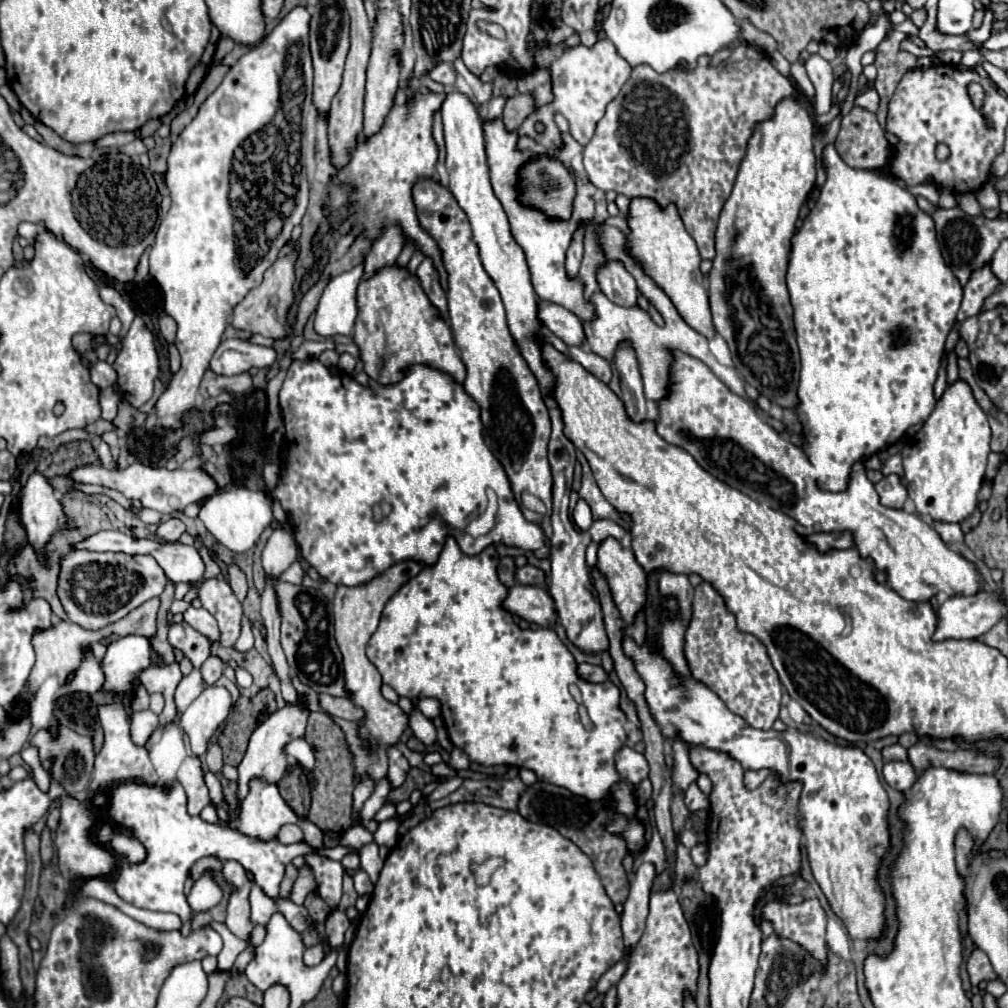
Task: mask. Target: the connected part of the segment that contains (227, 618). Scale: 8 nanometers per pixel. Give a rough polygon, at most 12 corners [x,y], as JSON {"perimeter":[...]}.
{"perimeter":[[223,579],[199,585],[203,607],[217,619],[221,645],[239,637],[241,603]]}

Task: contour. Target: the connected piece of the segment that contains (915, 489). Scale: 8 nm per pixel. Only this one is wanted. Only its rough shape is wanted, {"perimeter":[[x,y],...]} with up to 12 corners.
{"perimeter":[[965,381],[901,453],[915,513],[979,505],[991,429]]}

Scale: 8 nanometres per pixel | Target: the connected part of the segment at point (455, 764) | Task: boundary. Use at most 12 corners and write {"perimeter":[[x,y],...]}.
{"perimeter":[[455,747],[451,751],[451,767],[467,769],[469,757],[463,749]]}

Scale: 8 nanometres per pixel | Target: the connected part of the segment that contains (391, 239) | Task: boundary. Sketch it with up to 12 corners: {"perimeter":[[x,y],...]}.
{"perimeter":[[399,227],[373,243],[363,279],[391,267],[405,245]]}

